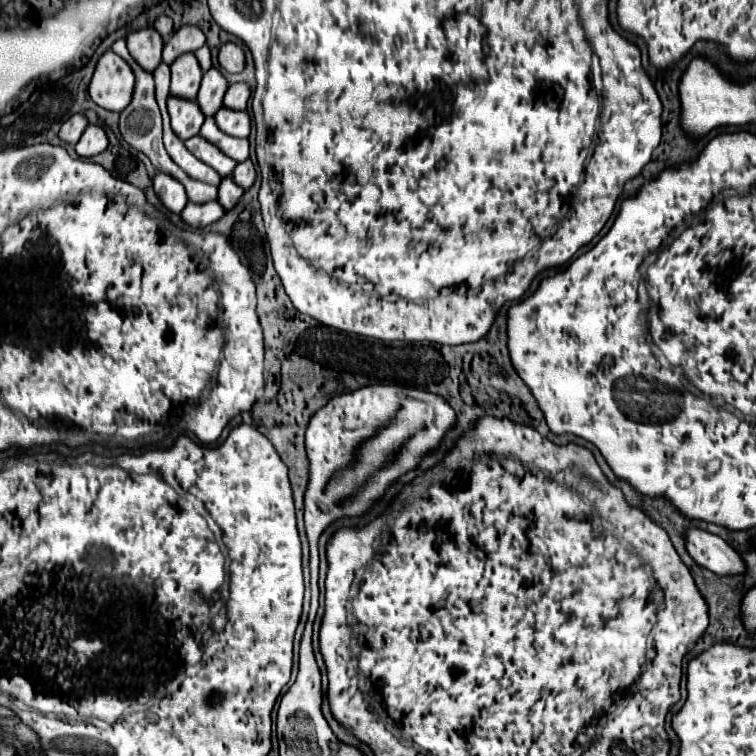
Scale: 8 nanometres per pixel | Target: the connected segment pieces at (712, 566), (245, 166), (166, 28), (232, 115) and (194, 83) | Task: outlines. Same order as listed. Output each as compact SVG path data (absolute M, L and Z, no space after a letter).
M690 526L684 532L684 542L686 542L688 554L696 564L716 574L742 572L742 558L720 536Z
M246 160L246 162L242 162L242 164L236 164L236 168L234 168L234 172L232 172L232 178L234 178L234 182L236 182L240 188L248 190L248 188L254 184L254 180L256 180L254 164L252 164L250 160Z
M158 16L154 22L154 28L160 32L160 36L166 40L172 34L172 20L168 16Z
M220 108L218 116L214 116L218 128L236 138L248 138L250 134L250 118L246 112L230 112L230 108Z
M194 54L180 56L174 64L170 64L172 70L172 86L170 86L170 96L184 98L184 100L194 100L198 92L198 84L202 80L202 70Z

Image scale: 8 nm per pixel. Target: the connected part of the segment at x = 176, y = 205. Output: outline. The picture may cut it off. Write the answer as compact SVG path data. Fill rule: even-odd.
M162 172L156 174L154 178L154 192L158 194L160 202L172 212L172 214L180 214L182 208L186 206L186 190L182 188L182 184L176 184L174 178L170 176L162 176Z

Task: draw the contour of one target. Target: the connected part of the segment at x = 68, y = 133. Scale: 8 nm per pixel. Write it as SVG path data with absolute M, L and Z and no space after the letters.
M74 114L70 116L62 126L60 126L60 132L58 132L58 138L68 142L68 144L76 144L82 136L82 132L86 130L88 126L88 120L84 114Z

